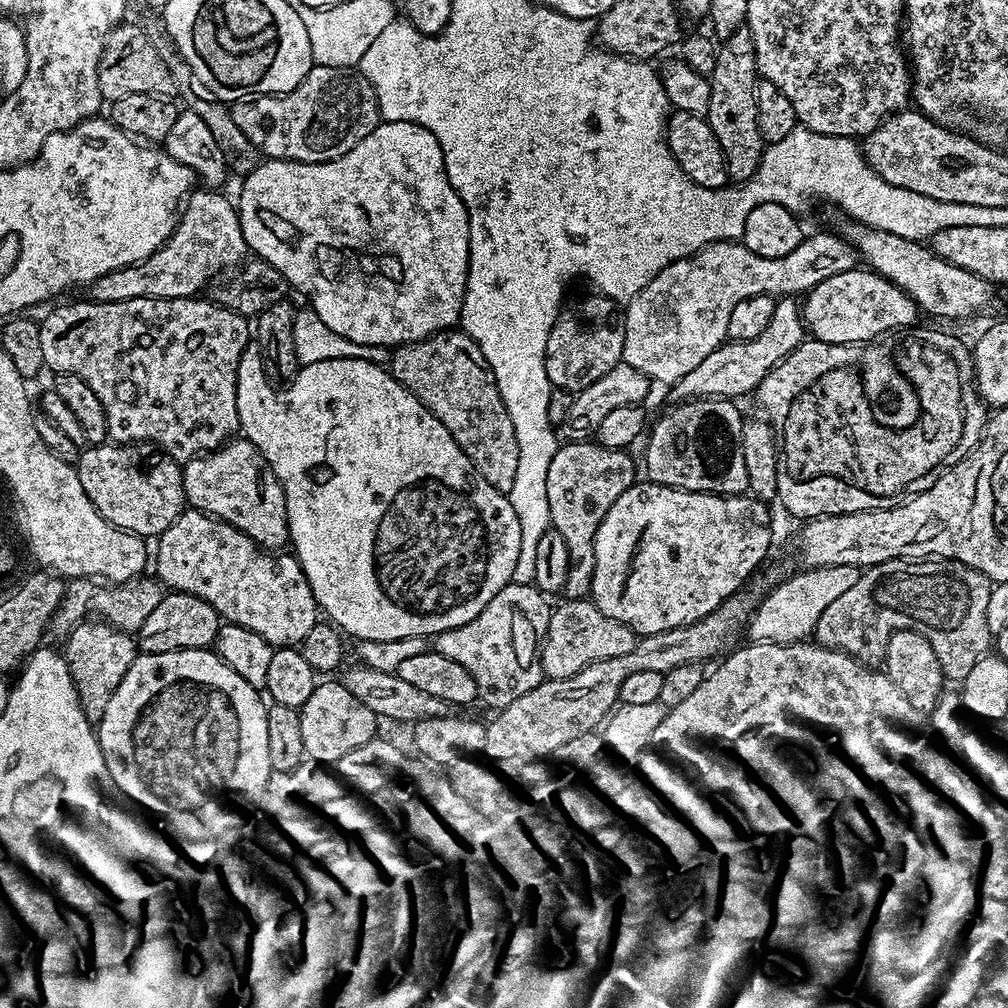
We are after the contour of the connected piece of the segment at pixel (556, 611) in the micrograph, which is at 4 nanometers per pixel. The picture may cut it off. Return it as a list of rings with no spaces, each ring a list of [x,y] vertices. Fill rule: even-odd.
[[[591,599],[564,600],[552,608],[552,617],[540,646],[542,670],[549,680],[565,680],[590,666],[590,662],[618,658],[634,650],[637,639],[637,633],[630,626],[606,618]]]

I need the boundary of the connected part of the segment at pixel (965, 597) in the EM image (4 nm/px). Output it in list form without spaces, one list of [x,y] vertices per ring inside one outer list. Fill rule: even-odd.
[[[929,558],[919,562],[905,562],[902,560],[891,560],[885,564],[876,564],[873,568],[866,568],[861,571],[858,582],[854,582],[854,586],[850,586],[850,590],[846,590],[846,594],[841,594],[835,602],[830,602],[830,606],[826,606],[826,610],[822,610],[822,618],[818,618],[816,623],[816,631],[814,633],[815,643],[821,644],[824,648],[833,648],[839,652],[845,652],[848,656],[853,656],[855,660],[860,660],[863,664],[869,666],[880,666],[884,663],[884,655],[886,654],[886,646],[890,642],[890,638],[898,630],[914,630],[918,634],[922,634],[922,638],[926,638],[926,642],[930,642],[930,646],[934,646],[934,654],[938,654],[938,662],[942,662],[942,670],[945,677],[949,681],[963,681],[973,669],[974,664],[982,657],[989,655],[990,649],[994,644],[994,634],[990,630],[990,626],[986,622],[986,605],[990,603],[990,594],[994,585],[978,570],[974,570],[970,566],[966,566],[957,560],[937,560]]]

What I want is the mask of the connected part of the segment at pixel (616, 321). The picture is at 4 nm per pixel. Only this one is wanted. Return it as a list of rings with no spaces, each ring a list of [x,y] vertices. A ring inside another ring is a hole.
[[[591,295],[585,300],[576,300],[572,305],[569,303],[561,307],[558,318],[550,330],[550,338],[546,338],[546,354],[544,355],[546,374],[552,387],[561,388],[563,392],[575,394],[586,390],[586,386],[598,382],[602,374],[614,370],[614,366],[624,359],[624,317],[617,301],[611,300],[609,296]]]

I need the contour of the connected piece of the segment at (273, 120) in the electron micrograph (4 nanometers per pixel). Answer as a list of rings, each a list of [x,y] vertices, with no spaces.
[[[316,64],[306,74],[306,78],[292,92],[283,96],[254,96],[237,100],[231,105],[232,121],[250,142],[265,157],[273,160],[297,160],[307,164],[317,164],[327,160],[342,158],[342,154],[350,154],[370,130],[381,123],[380,107],[376,101],[376,91],[366,77],[359,71],[346,68],[331,68]]]

